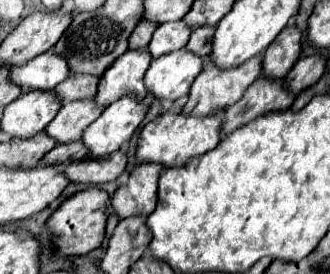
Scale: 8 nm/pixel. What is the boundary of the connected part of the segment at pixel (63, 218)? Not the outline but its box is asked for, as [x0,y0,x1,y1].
[46,187,108,257]

